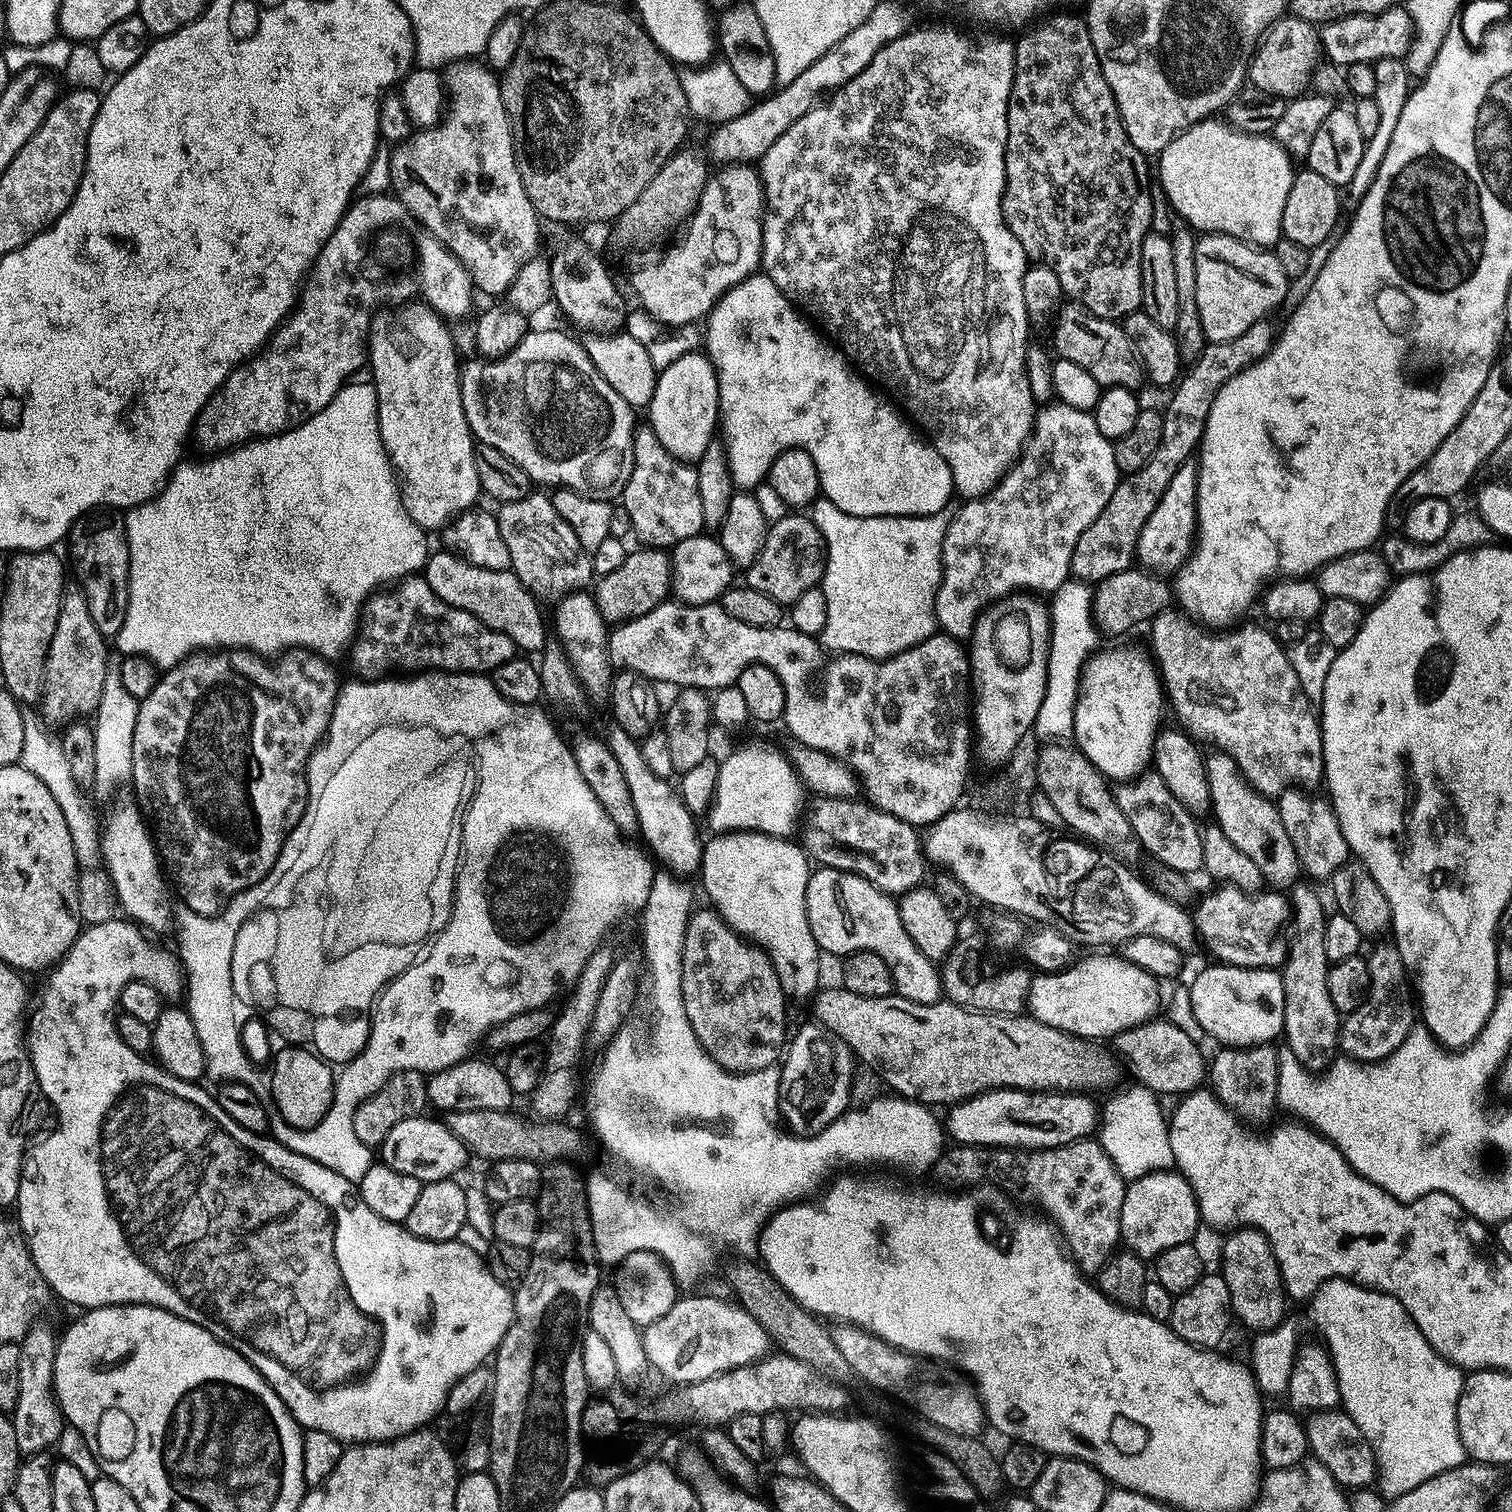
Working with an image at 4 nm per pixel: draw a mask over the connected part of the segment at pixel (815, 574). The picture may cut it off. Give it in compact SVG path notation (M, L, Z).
M787 514L767 525L764 545L746 568L747 587L768 596L775 604L791 606L806 590L817 587L824 578L826 549L816 524L804 514Z

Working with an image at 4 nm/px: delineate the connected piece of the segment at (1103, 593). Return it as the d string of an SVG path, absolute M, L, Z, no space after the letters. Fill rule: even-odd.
M1133 566L1095 585L1092 598L1092 617L1097 629L1106 637L1120 636L1139 624L1147 625L1173 603L1174 588L1163 575L1153 574L1143 567Z

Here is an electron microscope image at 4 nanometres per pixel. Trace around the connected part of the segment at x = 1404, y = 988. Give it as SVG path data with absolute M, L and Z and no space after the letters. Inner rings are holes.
M1395 943L1378 945L1372 953L1367 953L1366 959L1368 996L1362 1006L1358 1006L1358 1010L1343 1017L1338 1048L1345 1057L1356 1062L1383 1062L1388 1059L1389 1054L1398 1050L1398 1046L1402 1046L1402 1042L1410 1034L1418 1020L1418 1008L1414 1003L1414 992Z

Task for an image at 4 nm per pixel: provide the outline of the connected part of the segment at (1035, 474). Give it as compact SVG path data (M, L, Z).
M1048 402L1035 413L1032 432L996 487L984 496L965 499L956 516L954 512L949 519L940 555L940 585L936 591L936 623L943 635L957 642L967 641L987 604L1023 588L1053 594L1069 579L1074 546L1082 538L1082 530L1102 514L1102 506L1110 502L1110 494L1114 494L1116 484L1122 479L1114 462L1113 447L1113 441L1098 430L1091 411Z

